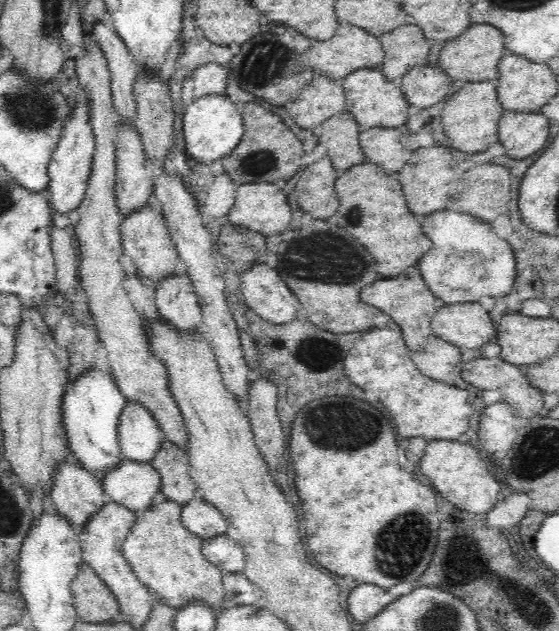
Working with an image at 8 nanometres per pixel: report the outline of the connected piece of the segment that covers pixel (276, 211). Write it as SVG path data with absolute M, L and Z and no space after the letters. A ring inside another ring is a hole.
M276 183L240 184L227 216L229 223L243 225L267 237L290 227L292 209L287 192Z

